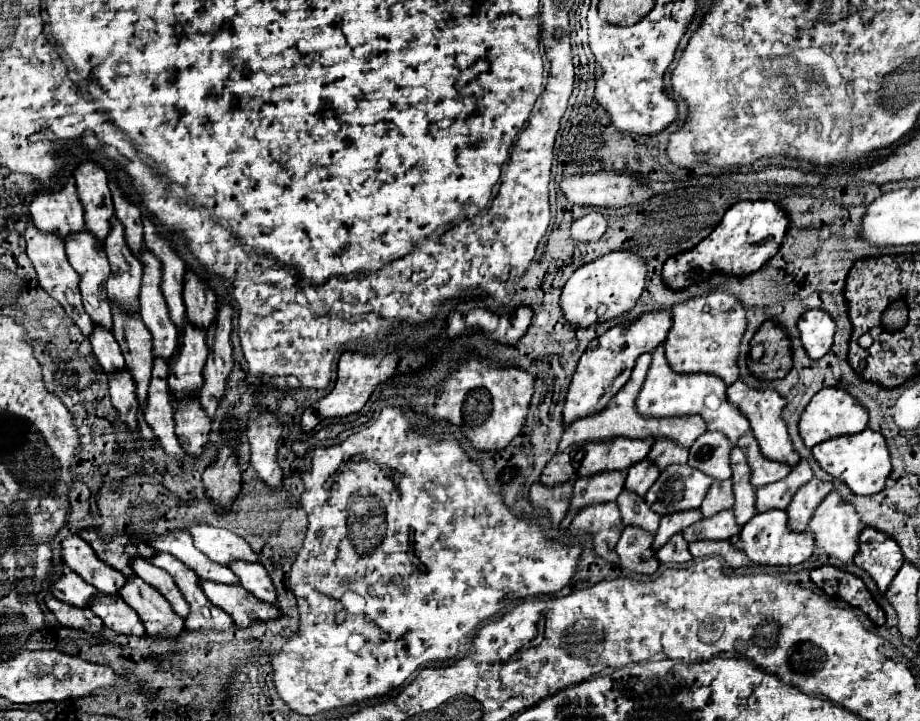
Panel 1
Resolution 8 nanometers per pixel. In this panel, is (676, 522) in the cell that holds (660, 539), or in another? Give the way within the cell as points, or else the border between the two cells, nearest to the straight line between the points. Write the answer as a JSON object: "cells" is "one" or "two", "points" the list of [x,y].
{"cells":"one","points":[[670,528]]}

